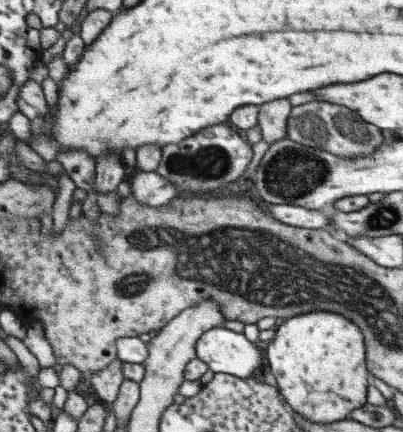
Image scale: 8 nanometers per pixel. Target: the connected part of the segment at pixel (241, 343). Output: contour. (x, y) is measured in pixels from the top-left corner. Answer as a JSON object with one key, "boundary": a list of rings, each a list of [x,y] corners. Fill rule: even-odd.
{"boundary":[[[223,326],[212,328],[202,335],[196,347],[197,356],[214,373],[224,373],[249,379],[263,364],[259,346]]]}

